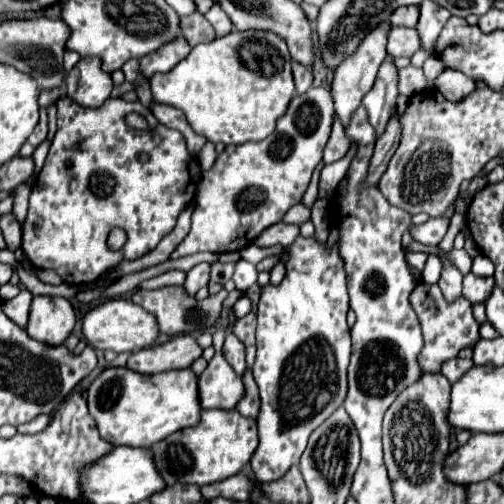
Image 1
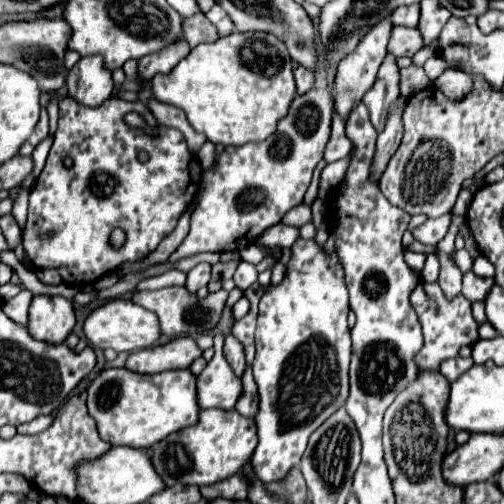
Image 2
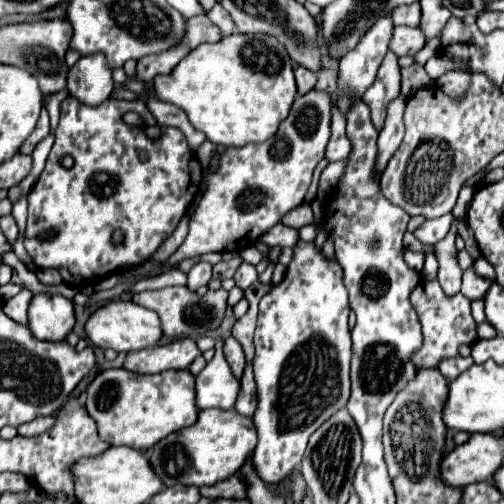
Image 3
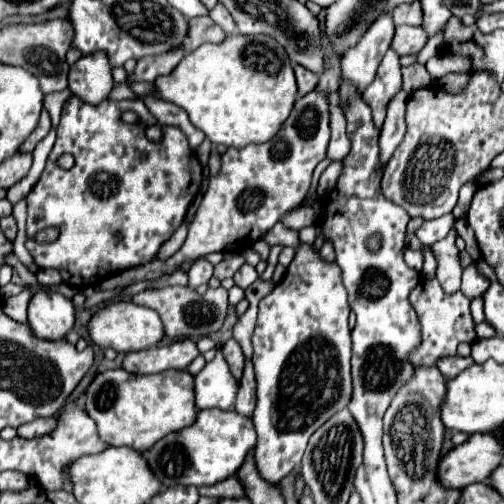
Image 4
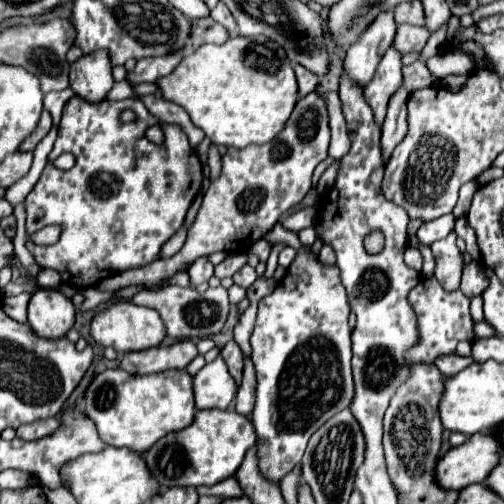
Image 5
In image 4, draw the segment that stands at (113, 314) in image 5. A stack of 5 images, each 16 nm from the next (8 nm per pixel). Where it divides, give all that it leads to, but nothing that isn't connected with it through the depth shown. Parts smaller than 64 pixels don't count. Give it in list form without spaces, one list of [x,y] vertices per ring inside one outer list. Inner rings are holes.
[[[116,300],[98,310],[90,320],[88,320],[88,336],[90,340],[100,346],[100,348],[114,348],[116,352],[134,352],[134,350],[144,350],[150,346],[156,346],[162,336],[164,328],[160,322],[160,316],[154,310],[148,310],[144,306],[138,306],[130,300]]]

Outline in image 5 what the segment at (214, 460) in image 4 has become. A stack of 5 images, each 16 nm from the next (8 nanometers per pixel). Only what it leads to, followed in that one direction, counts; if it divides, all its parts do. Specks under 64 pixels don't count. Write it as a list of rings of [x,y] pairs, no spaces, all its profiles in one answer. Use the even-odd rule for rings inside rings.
[[[198,410],[196,420],[180,430],[158,440],[146,456],[150,472],[156,476],[162,488],[172,486],[212,486],[236,474],[244,462],[246,452],[256,444],[256,430],[248,416],[240,416],[236,410]]]

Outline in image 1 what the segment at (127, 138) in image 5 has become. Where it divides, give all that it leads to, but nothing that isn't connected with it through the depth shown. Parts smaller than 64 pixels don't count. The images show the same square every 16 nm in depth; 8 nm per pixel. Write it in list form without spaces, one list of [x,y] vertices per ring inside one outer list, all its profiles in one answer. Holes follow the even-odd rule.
[[[62,96],[56,108],[58,132],[48,150],[44,168],[32,182],[28,216],[22,226],[22,250],[36,270],[54,270],[66,284],[80,286],[104,276],[120,260],[136,260],[156,248],[156,244],[176,226],[178,214],[194,200],[196,184],[200,182],[200,168],[188,154],[180,132],[164,128],[140,102],[108,98],[100,108],[92,110],[80,108]],[[130,112],[144,116],[150,130],[142,132],[130,128],[124,120]],[[116,226],[128,234],[128,242],[122,250],[112,252],[106,246],[106,236]]]

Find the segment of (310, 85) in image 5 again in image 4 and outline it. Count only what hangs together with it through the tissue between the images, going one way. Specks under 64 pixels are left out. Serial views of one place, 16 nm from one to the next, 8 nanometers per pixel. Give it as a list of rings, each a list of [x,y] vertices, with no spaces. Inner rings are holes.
[[[294,64],[294,74],[296,74],[296,82],[298,82],[298,94],[304,96],[308,94],[310,90],[314,90],[316,82],[318,82],[318,76],[306,68],[302,68],[300,64]]]

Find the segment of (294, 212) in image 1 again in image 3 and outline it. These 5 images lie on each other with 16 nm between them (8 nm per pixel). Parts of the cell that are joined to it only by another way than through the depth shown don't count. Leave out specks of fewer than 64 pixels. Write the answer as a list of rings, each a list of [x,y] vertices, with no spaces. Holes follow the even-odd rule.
[[[300,204],[292,208],[282,220],[282,224],[294,226],[294,228],[302,228],[304,224],[310,224],[310,222],[312,222],[312,208],[308,204]]]

